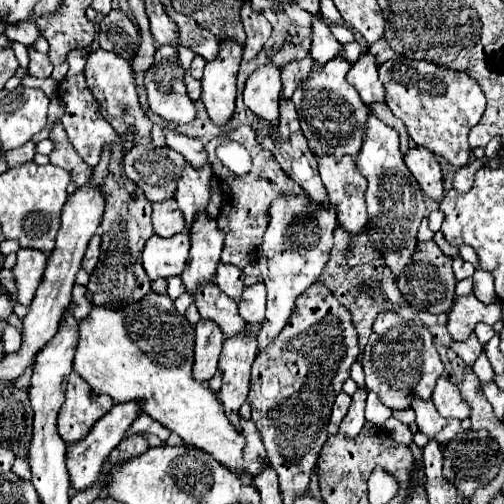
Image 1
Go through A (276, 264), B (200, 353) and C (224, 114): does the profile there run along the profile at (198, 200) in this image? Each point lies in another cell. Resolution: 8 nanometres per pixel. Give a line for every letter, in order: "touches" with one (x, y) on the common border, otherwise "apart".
A: apart
B: apart
C: apart

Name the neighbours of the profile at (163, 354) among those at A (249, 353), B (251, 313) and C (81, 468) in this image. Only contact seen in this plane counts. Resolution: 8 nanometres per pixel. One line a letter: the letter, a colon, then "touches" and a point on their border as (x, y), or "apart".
A: touches (227, 415)
B: apart
C: touches (132, 400)

